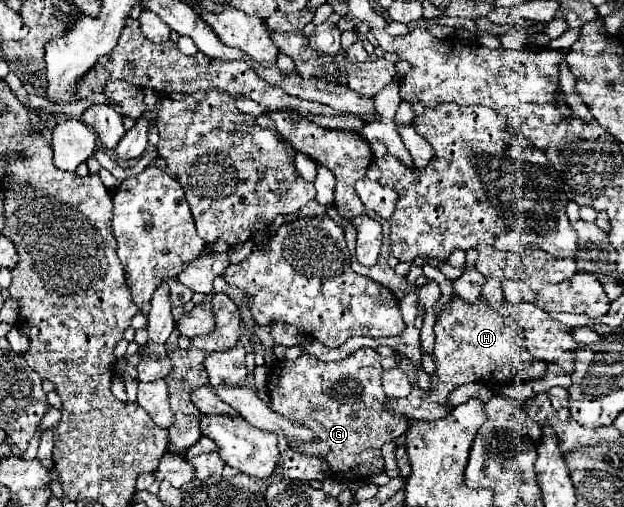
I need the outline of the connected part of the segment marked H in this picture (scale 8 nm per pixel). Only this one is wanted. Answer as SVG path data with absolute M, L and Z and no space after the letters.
M452 296L450 302L436 316L434 334L436 334L436 342L434 342L432 358L434 358L436 372L430 376L432 388L422 390L418 386L412 386L412 392L406 398L388 398L386 400L386 410L390 414L400 414L400 416L406 416L408 420L438 420L438 418L446 418L450 414L452 406L448 406L448 396L460 384L476 382L476 384L484 384L486 388L492 388L492 386L516 386L516 384L522 384L526 380L538 380L538 378L546 376L546 366L548 364L542 362L542 360L530 358L530 352L528 352L528 348L524 344L522 328L518 328L512 322L510 316L498 314L486 302L486 298L480 298L476 302L466 302L466 300L458 298L458 296Z

